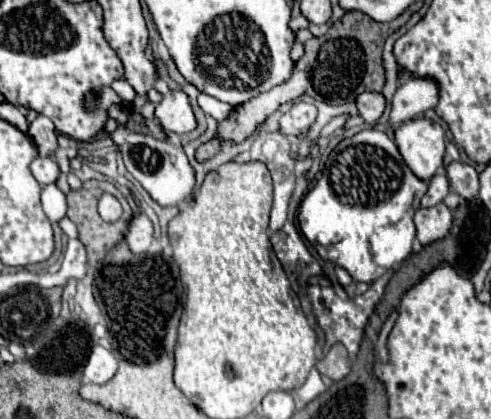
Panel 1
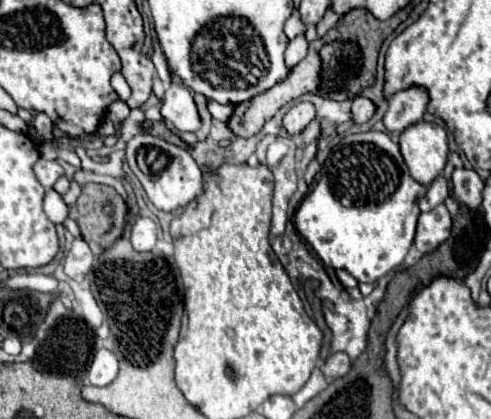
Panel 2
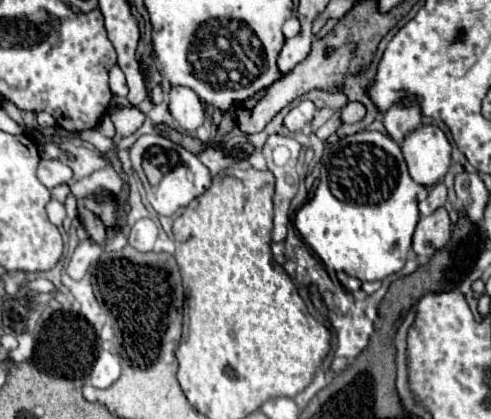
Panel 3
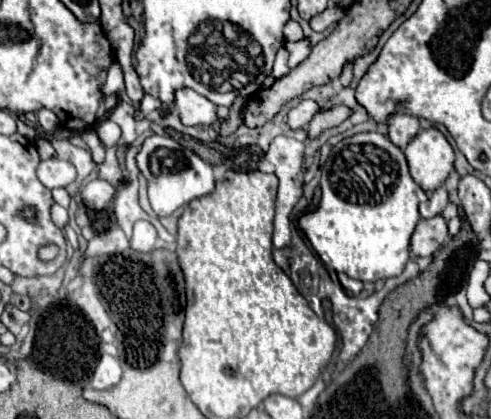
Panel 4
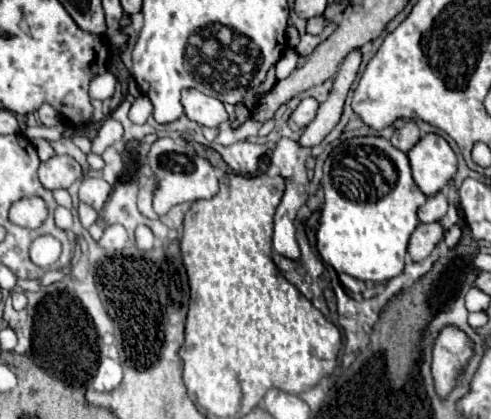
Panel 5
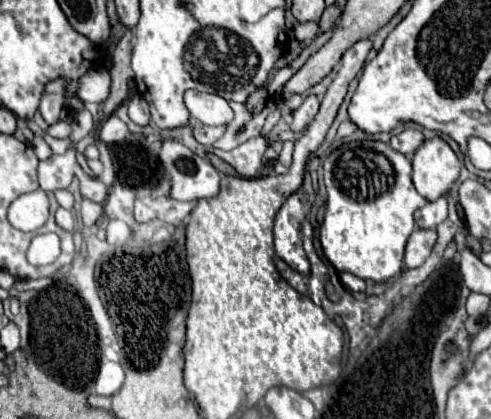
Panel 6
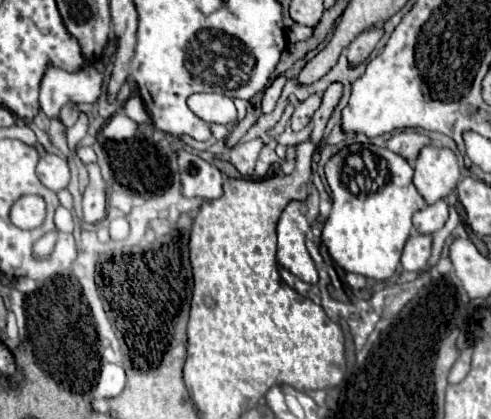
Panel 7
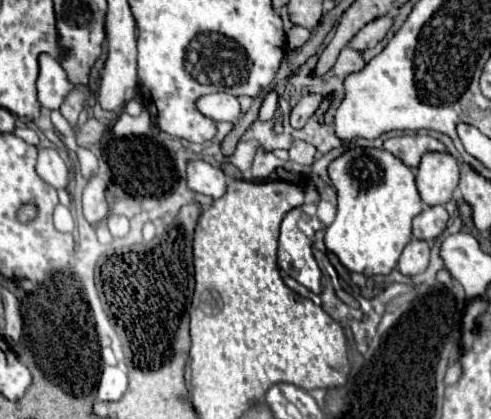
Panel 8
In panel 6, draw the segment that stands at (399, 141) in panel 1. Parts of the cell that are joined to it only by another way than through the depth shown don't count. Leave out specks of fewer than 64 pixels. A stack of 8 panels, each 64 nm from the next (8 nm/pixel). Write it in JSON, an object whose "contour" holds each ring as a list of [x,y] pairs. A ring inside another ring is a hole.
{"contour":[[[440,136],[420,144],[412,156],[412,166],[414,186],[426,200],[436,200],[446,194],[462,168],[454,150]]]}

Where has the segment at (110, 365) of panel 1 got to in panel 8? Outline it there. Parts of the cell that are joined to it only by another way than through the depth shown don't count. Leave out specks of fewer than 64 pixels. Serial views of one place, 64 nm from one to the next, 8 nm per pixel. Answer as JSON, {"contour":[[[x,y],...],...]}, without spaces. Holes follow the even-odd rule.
{"contour":[[[104,366],[100,374],[100,382],[96,386],[96,398],[104,402],[118,400],[126,392],[126,386],[128,386],[126,370],[118,366]]]}

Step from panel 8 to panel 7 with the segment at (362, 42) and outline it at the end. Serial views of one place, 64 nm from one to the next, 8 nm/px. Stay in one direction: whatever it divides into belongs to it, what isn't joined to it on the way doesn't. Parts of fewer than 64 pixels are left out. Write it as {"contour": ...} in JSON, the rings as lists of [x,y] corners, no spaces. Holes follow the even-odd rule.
{"contour":[[[372,28],[372,30],[362,32],[362,34],[346,48],[348,64],[350,64],[352,68],[356,68],[358,64],[362,64],[362,62],[370,56],[370,52],[374,50],[374,46],[376,46],[376,42],[380,40],[380,36],[382,36],[382,28]]]}

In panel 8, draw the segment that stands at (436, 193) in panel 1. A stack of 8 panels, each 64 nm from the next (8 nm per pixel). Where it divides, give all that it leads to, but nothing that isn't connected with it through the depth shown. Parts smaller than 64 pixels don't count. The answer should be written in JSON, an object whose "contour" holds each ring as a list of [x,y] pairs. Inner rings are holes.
{"contour":[[[428,206],[424,208],[412,224],[412,234],[420,240],[432,242],[432,238],[436,238],[448,222],[448,212],[444,206]]]}

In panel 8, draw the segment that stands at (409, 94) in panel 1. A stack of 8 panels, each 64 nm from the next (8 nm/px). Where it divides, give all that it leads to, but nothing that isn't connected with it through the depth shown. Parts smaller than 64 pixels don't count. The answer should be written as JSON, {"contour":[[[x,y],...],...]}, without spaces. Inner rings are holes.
{"contour":[[[428,134],[394,136],[394,138],[388,138],[384,142],[384,148],[388,152],[392,152],[396,158],[400,158],[410,168],[418,166],[418,162],[420,162],[420,158],[422,158],[424,152],[430,152],[430,150],[432,152],[436,152],[436,150],[442,152],[444,150],[444,146],[436,138],[432,138]]]}

